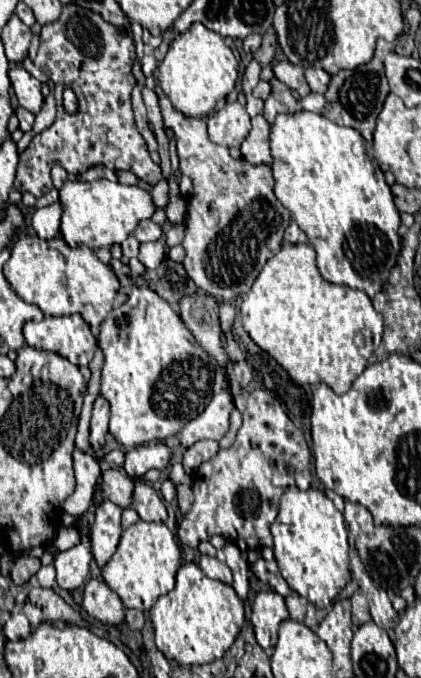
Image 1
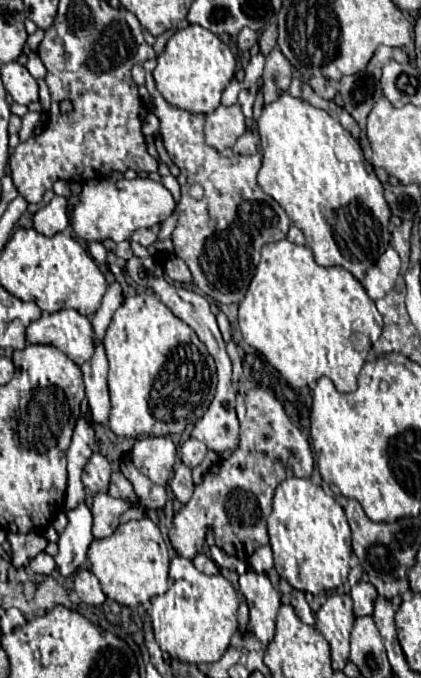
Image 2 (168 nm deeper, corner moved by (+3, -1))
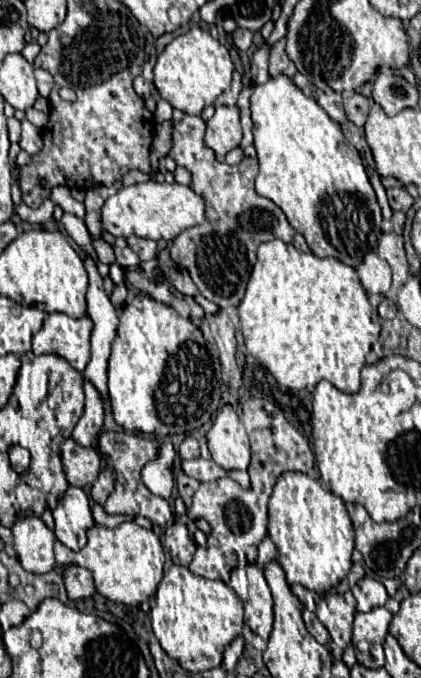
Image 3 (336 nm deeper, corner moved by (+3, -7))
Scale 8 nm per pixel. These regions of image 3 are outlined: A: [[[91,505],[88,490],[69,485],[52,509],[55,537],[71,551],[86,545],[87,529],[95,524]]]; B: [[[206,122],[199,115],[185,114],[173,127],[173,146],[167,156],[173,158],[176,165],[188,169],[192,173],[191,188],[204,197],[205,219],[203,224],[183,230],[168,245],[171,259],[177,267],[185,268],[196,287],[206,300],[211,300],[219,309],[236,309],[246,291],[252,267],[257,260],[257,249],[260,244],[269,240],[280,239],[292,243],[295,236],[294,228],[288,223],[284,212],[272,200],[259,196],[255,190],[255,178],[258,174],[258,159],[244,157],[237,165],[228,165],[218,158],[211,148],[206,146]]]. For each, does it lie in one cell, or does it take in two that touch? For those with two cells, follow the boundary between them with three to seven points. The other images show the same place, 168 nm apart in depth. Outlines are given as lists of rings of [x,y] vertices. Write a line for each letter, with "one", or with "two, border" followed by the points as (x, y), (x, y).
A: one
B: one

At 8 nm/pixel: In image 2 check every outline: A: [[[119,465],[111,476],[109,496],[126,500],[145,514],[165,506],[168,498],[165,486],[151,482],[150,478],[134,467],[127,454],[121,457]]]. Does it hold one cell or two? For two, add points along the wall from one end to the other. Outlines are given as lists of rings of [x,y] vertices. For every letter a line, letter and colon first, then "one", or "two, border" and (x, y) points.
A: two, border (119, 467), (121, 473), (141, 498), (148, 512)

